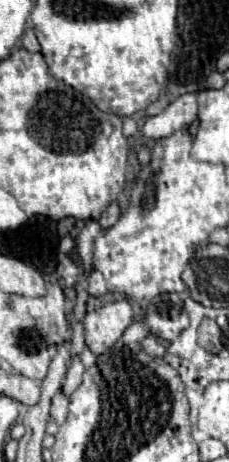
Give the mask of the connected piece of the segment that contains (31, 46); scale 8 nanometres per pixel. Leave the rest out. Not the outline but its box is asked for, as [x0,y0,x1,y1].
[23,28,41,52]

